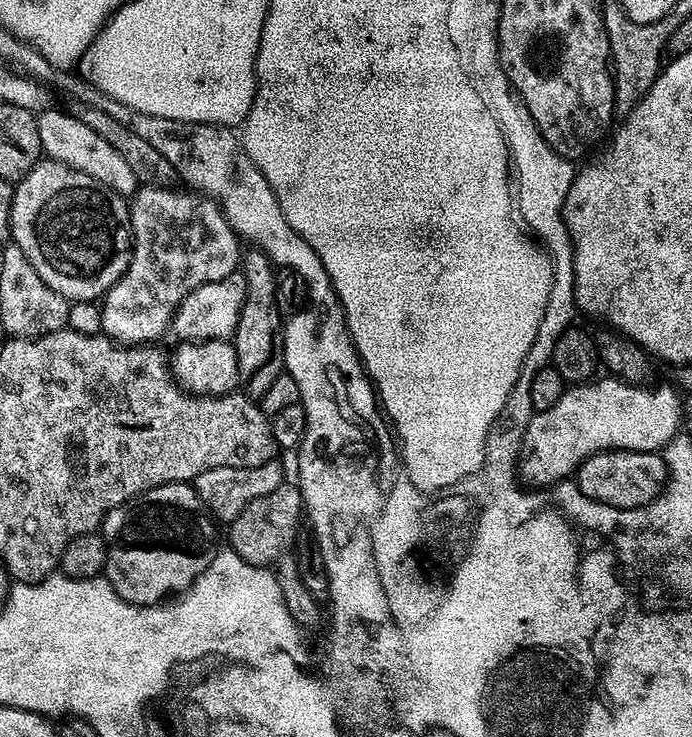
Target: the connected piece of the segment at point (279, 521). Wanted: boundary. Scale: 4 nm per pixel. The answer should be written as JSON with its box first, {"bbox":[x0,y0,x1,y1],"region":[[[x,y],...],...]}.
{"bbox":[231,482,305,566],"region":[[[285,482],[262,498],[254,498],[236,520],[231,521],[232,544],[231,551],[237,552],[242,559],[251,564],[272,566],[285,559],[300,532],[300,516],[305,515],[304,498],[299,487],[290,486]]]}

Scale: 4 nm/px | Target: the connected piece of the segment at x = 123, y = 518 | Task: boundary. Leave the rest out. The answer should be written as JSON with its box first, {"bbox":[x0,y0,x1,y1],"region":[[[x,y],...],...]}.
{"bbox":[102,483,218,605],"region":[[[191,483],[163,484],[160,488],[151,488],[135,502],[115,508],[104,521],[102,535],[108,545],[108,561],[103,575],[127,603],[159,605],[168,591],[191,588],[196,579],[208,569],[218,551],[215,526],[213,517],[202,507],[200,497]]]}

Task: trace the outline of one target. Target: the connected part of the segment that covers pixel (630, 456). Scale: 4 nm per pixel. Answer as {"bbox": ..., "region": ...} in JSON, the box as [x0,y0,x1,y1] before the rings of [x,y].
{"bbox":[574,450,670,508],"region":[[[613,450],[610,452],[600,452],[597,456],[584,461],[575,473],[574,480],[577,480],[578,491],[584,496],[597,500],[600,504],[608,504],[612,508],[646,508],[659,498],[665,491],[670,480],[670,468],[660,457],[659,451],[655,452],[626,452],[623,450]]]}

